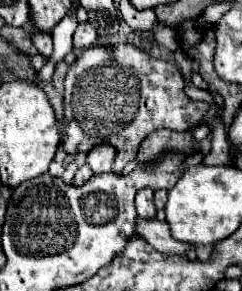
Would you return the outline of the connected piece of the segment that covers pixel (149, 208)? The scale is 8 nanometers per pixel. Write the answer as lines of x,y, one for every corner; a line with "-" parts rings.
144,187
136,193
136,211
138,211
138,217
146,217
146,219
152,219
156,215
156,209
154,209
154,203
152,203
152,197
154,197
154,191

